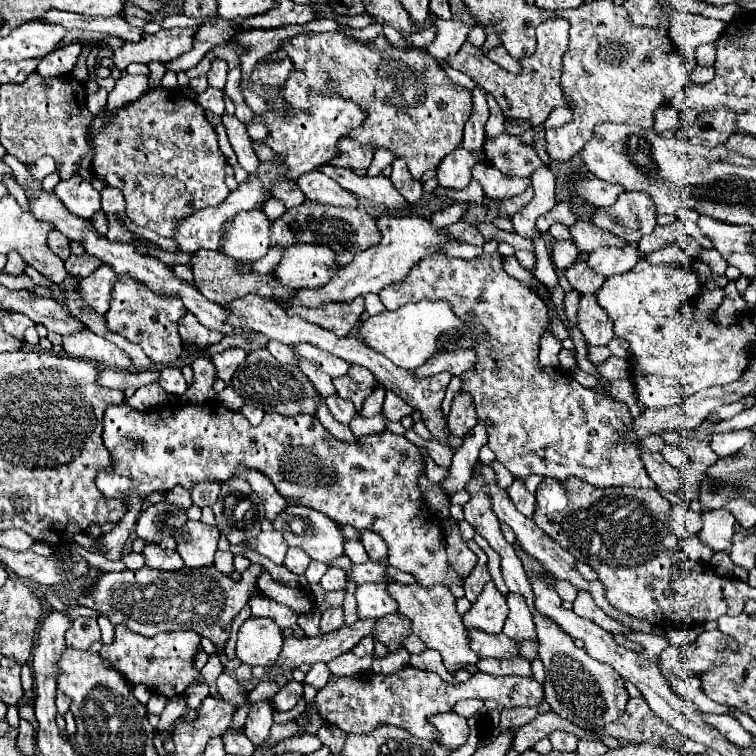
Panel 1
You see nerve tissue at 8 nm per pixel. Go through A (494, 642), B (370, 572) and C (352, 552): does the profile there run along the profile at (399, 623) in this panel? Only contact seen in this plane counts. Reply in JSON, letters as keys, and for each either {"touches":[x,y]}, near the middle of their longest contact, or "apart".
{"A":"apart","B":"apart","C":"apart"}

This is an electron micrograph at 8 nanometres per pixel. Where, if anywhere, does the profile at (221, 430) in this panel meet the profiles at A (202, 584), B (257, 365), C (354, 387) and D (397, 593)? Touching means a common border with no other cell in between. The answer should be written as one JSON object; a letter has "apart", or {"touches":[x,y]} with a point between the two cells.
{"A":"apart","B":{"touches":[289,416]},"C":"apart","D":{"touches":[432,586]}}

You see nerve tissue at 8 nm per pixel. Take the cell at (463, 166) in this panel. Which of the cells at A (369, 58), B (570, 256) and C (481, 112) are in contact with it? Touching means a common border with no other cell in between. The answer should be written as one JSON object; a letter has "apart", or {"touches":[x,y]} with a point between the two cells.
{"A":{"touches":[446,155]},"B":"apart","C":{"touches":[469,149]}}

